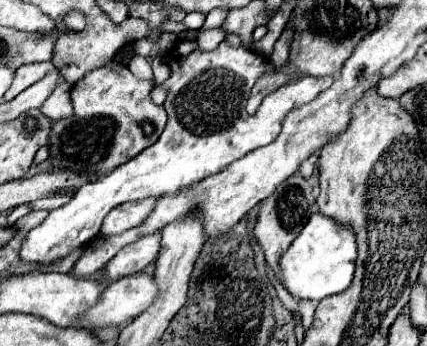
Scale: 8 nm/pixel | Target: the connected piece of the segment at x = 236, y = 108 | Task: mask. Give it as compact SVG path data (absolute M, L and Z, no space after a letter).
M182 39L164 55L164 61L170 65L172 75L162 83L168 89L168 97L164 101L168 123L160 139L128 163L116 167L112 173L84 185L66 205L50 211L50 215L22 241L22 261L40 265L58 261L74 247L94 239L104 217L114 207L144 197L174 195L180 189L222 171L246 153L272 143L280 133L284 117L292 109L312 101L334 81L334 77L302 77L298 81L290 81L264 99L258 115L248 115L246 101L252 85L260 75L270 71L270 63L260 59L256 53L244 51L242 47L228 47L226 43L204 53L198 49L194 39Z

